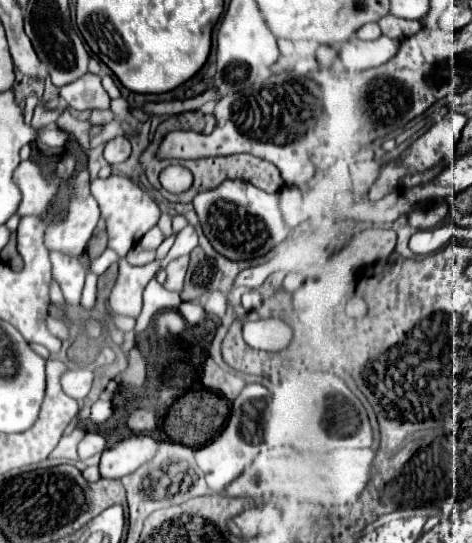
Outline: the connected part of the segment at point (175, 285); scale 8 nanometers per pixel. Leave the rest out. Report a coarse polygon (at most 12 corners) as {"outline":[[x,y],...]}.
{"outline":[[189,258],[167,264],[167,288],[181,292]]}

